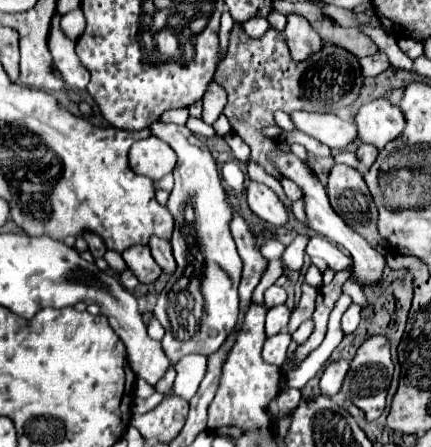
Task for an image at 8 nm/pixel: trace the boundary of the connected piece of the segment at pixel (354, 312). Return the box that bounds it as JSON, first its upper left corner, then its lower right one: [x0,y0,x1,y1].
[341,304,361,334]

